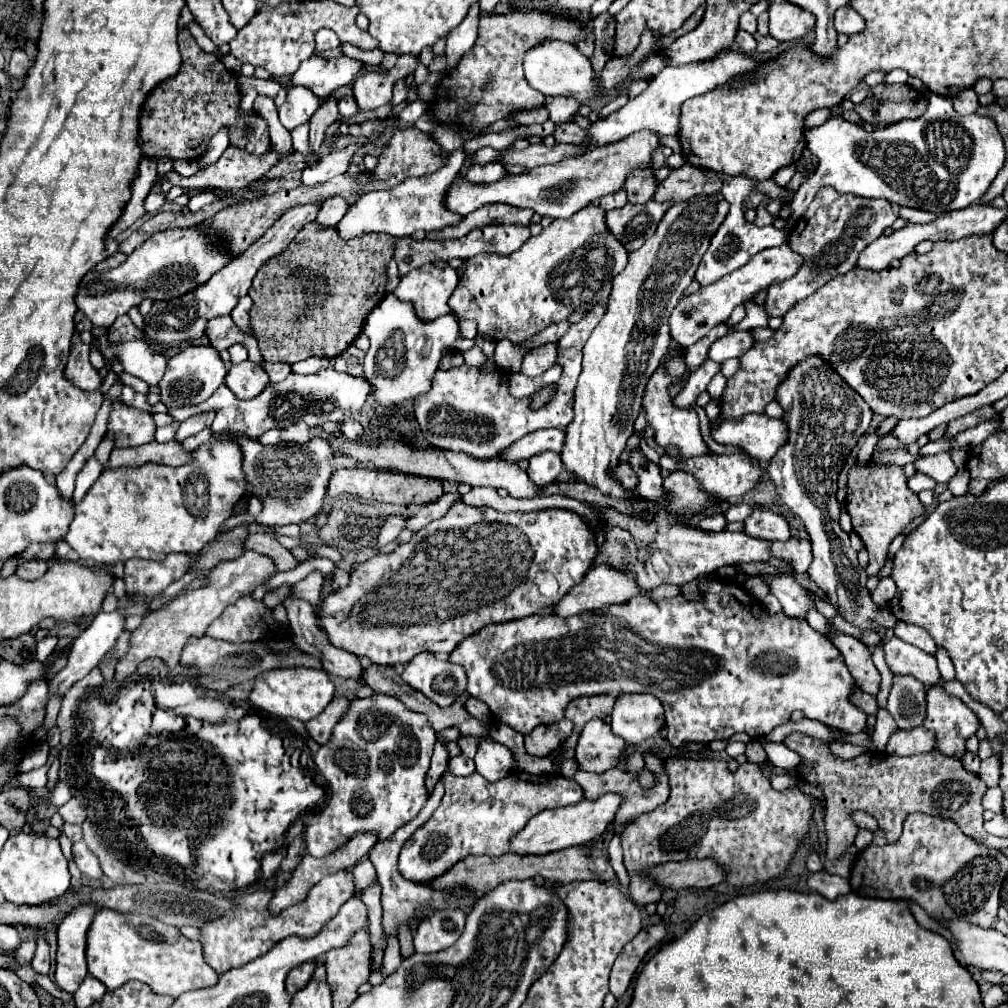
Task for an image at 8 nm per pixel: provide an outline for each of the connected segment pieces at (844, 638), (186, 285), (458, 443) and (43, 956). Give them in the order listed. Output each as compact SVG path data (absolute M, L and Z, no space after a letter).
M827 620L827 622L829 622L829 630L831 630L831 640L841 650L851 676L857 680L855 684L859 688L863 688L865 692L875 696L879 692L881 676L879 676L879 670L875 668L875 664L871 660L871 650L863 642L859 642L857 638L851 638L851 636L839 632L831 624L831 620Z
M175 228L153 234L141 244L125 264L107 272L87 272L75 296L77 308L101 328L109 328L117 316L127 314L131 306L139 306L143 298L169 300L177 298L191 288L203 284L209 276L219 272L227 262L227 252L217 244L207 244L207 236L195 228Z
M595 306L583 320L571 326L571 330L557 340L559 358L557 364L563 366L563 376L557 382L555 396L539 410L529 410L527 398L513 398L507 390L507 374L497 370L495 374L481 374L479 368L459 366L451 370L437 370L433 386L427 394L415 398L415 418L421 426L423 436L435 448L465 452L475 458L497 458L515 440L539 428L565 428L571 422L571 404L575 390L575 376L581 372L581 348L587 342L593 328L603 318L605 308Z
M43 938L37 940L37 952L33 956L31 966L33 966L33 970L37 974L43 974L45 976L49 972L49 946L47 946L47 942Z

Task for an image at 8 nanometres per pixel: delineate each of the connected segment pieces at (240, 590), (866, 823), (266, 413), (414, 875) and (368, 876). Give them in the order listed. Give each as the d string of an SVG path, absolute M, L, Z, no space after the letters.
M245 550L235 560L223 560L205 578L205 584L197 590L191 590L187 594L177 596L169 604L165 604L161 610L151 612L143 618L143 624L131 632L129 638L129 652L119 660L115 678L121 680L137 670L137 664L143 662L149 656L157 656L167 662L169 672L173 672L179 666L179 656L185 646L185 642L191 636L203 636L207 630L207 624L211 624L227 606L235 604L241 596L251 594L257 586L265 584L271 576L277 574L277 568L273 566L273 560L269 556L261 556L253 550Z
M863 810L853 812L851 818L853 818L853 822L855 822L859 828L867 828L867 830L871 830L871 832L877 830L877 822L875 822L867 812L863 812Z
M333 368L309 376L291 372L283 382L269 384L259 396L251 400L239 400L223 384L215 392L215 396L211 396L205 402L172 408L169 409L168 414L153 414L153 420L157 426L167 426L173 422L181 423L193 415L214 410L215 420L211 424L213 432L233 432L233 434L243 434L247 438L259 438L267 430L287 428L297 422L305 422L307 426L323 426L325 422L345 422L345 418L351 418L361 410L369 392L371 386L365 378L355 378L351 374L337 372Z
M445 772L443 778L445 796L439 808L405 844L399 854L399 872L411 882L425 884L453 864L467 856L501 856L507 852L509 838L519 832L535 814L551 808L571 806L583 800L583 790L575 780L561 774L533 776L525 772L513 772L503 780L489 782L477 772L471 776L455 776Z
M365 856L365 858L353 868L353 876L355 876L355 888L357 888L357 894L355 894L355 896L361 896L361 890L367 888L369 884L373 884L373 880L375 880L375 866L371 864L369 856Z

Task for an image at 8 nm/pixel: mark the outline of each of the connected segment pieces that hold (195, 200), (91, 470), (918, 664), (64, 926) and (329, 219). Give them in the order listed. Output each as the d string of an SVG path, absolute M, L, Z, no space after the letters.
M199 192L199 194L191 196L187 208L189 208L189 212L197 212L199 208L203 208L203 206L207 206L207 204L211 204L211 202L217 202L217 200L221 200L221 198L219 198L219 194L215 194L215 192Z
M95 456L91 460L85 462L83 470L77 474L77 482L75 482L75 492L73 492L73 502L79 502L85 492L91 488L91 484L101 476L103 472L103 466L95 460Z
M901 638L889 640L889 644L885 646L885 662L893 674L911 674L927 686L937 684L941 680L935 656L925 654L923 650L903 642Z
M95 904L77 906L67 914L57 930L57 970L55 982L61 990L73 994L83 978L87 976L87 962L85 962L85 938L87 928L91 928L91 920L95 916Z
M340 196L325 201L320 208L316 221L324 226L335 226L343 218L349 205Z

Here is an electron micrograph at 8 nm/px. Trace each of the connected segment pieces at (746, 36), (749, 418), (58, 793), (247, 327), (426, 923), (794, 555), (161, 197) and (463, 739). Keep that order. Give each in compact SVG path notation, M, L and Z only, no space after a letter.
M739 30L739 32L737 32L737 40L735 40L735 42L737 42L739 50L745 52L745 54L753 54L755 48L757 48L755 38L753 38L749 32L745 32L745 30Z
M747 414L719 422L711 420L711 438L719 444L739 446L759 462L769 462L787 438L787 426L767 414Z
M57 782L55 790L49 794L49 802L55 804L55 806L61 806L67 800L71 800L71 788L69 788L69 784L67 782Z
M243 296L239 298L239 304L235 306L235 310L231 312L231 318L233 322L239 326L241 332L247 332L247 334L253 334L253 326L251 326L251 316L249 316L249 310L253 306L253 300L251 296Z
M441 910L423 920L417 926L417 936L413 938L415 950L421 954L439 952L455 944L465 928L465 912Z
M791 538L787 542L771 542L771 554L779 560L787 560L793 568L795 568L795 574L801 574L801 572L807 572L813 556L811 556L811 542L809 540L797 540L797 538Z
M151 192L147 198L145 198L145 210L147 212L157 212L165 202L165 194L159 194L159 192Z
M459 736L459 746L463 750L463 754L467 754L469 758L475 757L475 752L477 752L477 740L479 738L473 738L473 736Z

